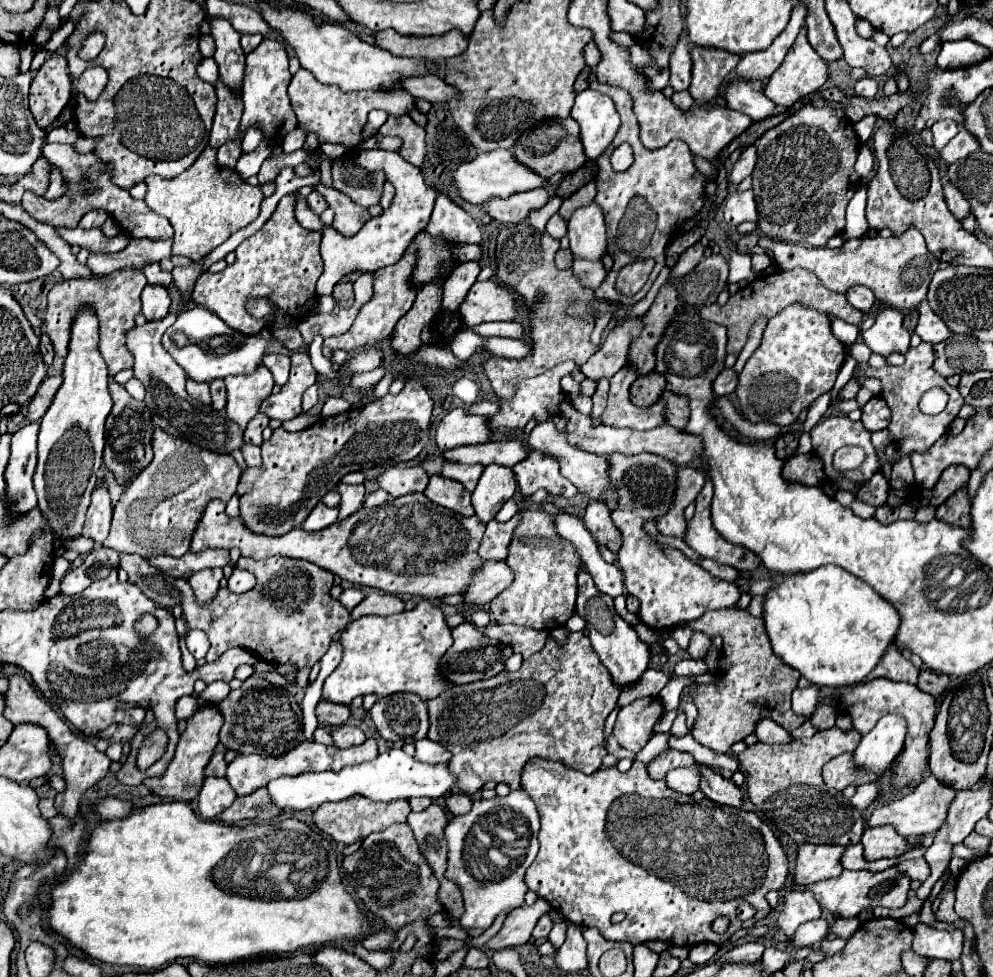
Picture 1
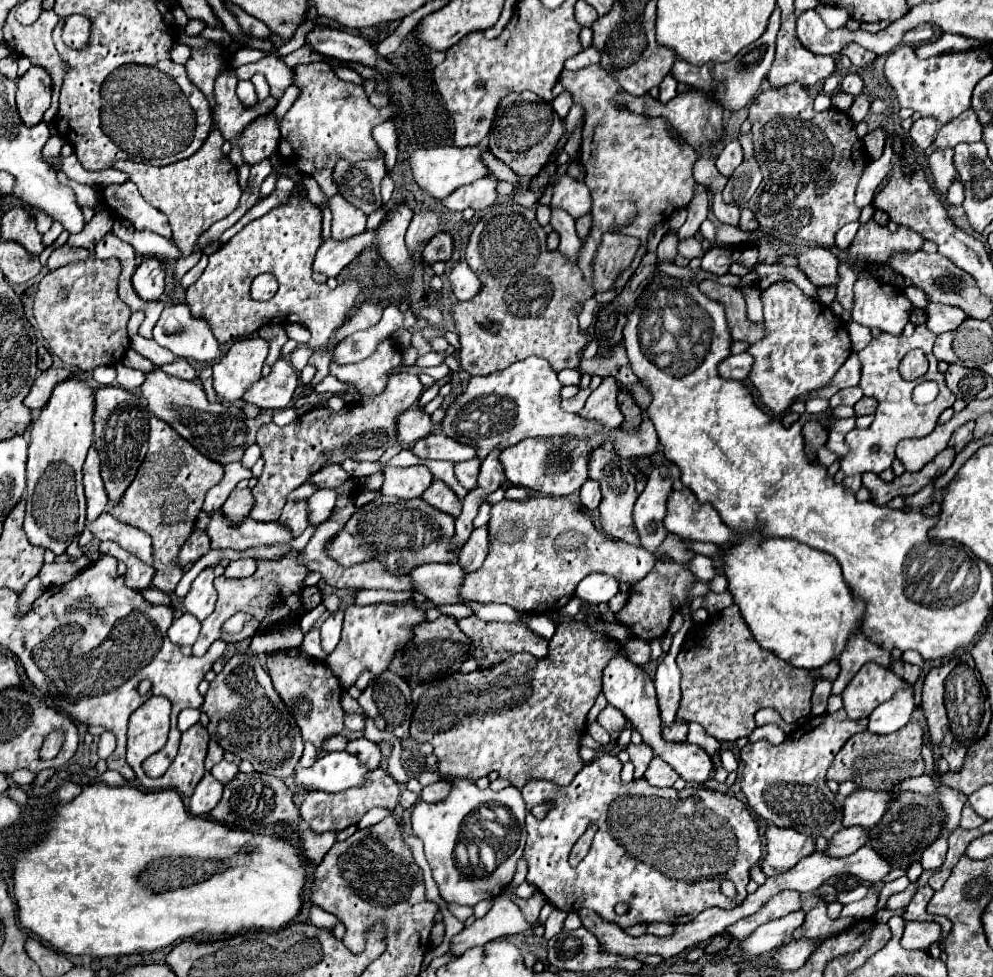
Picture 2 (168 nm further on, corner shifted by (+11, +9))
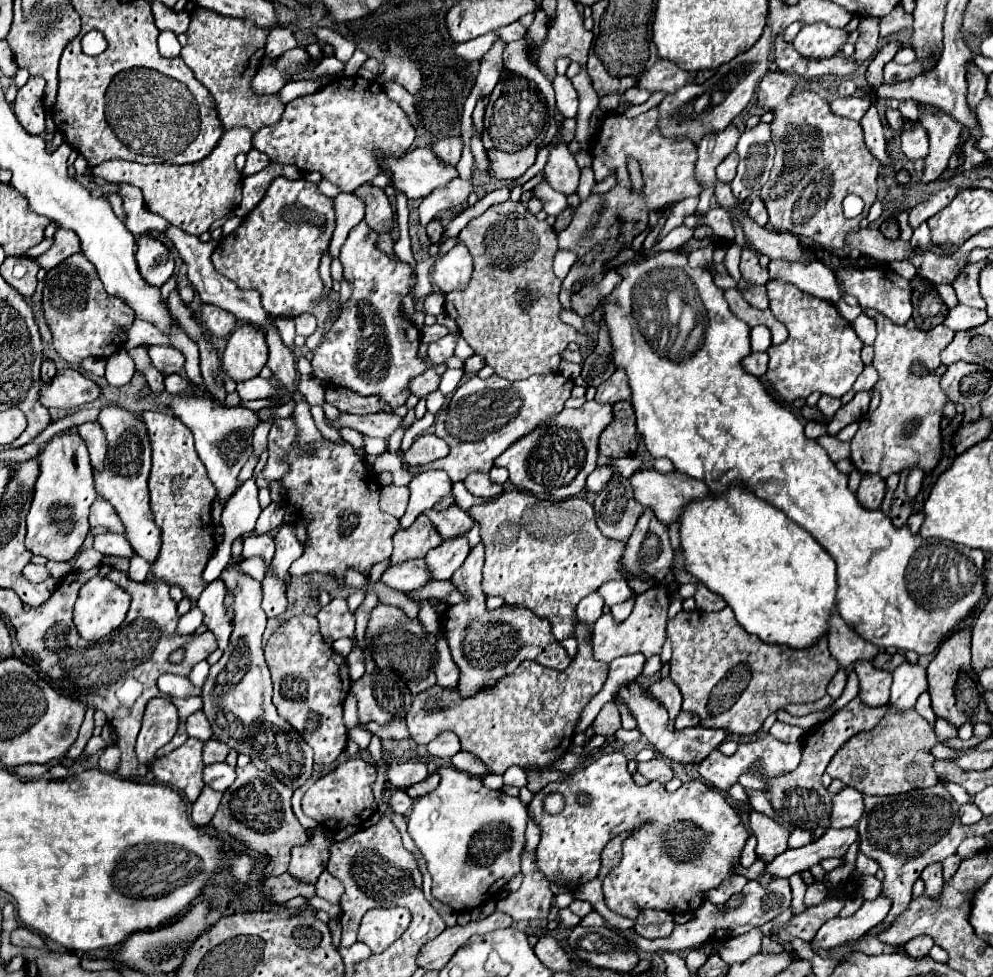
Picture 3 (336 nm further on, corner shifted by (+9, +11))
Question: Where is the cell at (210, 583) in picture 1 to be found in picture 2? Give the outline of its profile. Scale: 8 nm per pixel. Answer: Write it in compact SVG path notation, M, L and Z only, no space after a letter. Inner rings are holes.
M211 567L203 569L199 573L199 577L193 581L189 593L185 595L185 601L183 601L183 607L193 613L199 621L207 619L213 609L215 609L215 601L217 601L217 591L213 587L213 579L215 579L215 573Z

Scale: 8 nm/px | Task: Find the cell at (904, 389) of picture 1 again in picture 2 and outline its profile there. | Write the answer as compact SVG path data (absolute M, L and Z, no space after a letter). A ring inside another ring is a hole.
M919 325L919 327L915 327L915 333L911 337L879 333L877 337L873 337L873 341L863 351L859 351L859 359L863 365L863 377L861 377L859 387L863 389L865 395L877 399L877 411L875 411L873 423L867 429L853 429L845 437L845 443L849 447L849 453L841 459L841 469L845 471L845 475L867 473L867 471L881 473L881 471L889 469L896 458L897 443L903 439L929 435L935 429L939 415L955 403L957 397L947 389L945 377L937 369L937 359L933 355L935 339L937 339L937 335L933 331L929 331L925 325ZM911 349L923 349L923 353L929 357L929 371L925 377L921 377L917 381L903 381L897 367ZM923 381L935 381L939 385L939 397L933 403L917 405L917 403L913 403L911 395L913 395L913 387L917 387Z

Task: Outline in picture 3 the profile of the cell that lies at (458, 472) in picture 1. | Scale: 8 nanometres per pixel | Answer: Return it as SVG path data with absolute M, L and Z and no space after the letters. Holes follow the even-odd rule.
M473 471L473 475L467 475L467 479L463 483L471 495L483 497L483 499L499 495L503 491L503 485L493 483L489 479L489 473L483 473L483 471Z

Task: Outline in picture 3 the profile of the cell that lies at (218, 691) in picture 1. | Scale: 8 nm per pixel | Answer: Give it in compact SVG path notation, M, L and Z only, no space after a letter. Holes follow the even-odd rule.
M203 660L195 665L189 675L190 681L196 687L201 688L209 674L210 665L206 660Z

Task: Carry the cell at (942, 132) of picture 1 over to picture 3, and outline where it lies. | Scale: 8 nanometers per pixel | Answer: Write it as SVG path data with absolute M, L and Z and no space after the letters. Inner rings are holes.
M915 123L911 129L901 131L901 149L911 161L927 155L929 139L927 139L927 131L923 131L921 123Z

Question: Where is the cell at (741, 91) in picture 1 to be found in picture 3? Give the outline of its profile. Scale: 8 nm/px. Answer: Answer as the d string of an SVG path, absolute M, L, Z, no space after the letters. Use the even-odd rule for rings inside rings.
M657 61L641 79L635 87L643 87L649 91L665 91L665 93L675 93L683 85L691 83L691 73L683 71L681 67L675 67L671 61Z

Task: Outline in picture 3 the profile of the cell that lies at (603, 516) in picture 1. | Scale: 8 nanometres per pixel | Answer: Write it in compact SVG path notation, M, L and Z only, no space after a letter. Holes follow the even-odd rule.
M597 467L589 477L587 477L587 491L591 491L591 493L599 493L603 487L605 487L605 483L609 481L609 477L611 477L611 467Z

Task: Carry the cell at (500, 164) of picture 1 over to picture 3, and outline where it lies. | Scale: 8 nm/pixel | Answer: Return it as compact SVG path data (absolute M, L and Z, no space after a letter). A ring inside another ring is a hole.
M417 147L399 159L389 157L381 163L381 169L391 173L395 189L401 189L409 199L423 199L425 195L431 195L431 191L435 191L437 187L447 187L451 179L459 177L457 167L439 159L431 147Z

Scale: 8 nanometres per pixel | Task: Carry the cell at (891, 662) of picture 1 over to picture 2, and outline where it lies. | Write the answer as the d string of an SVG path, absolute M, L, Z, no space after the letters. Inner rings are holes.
M853 633L845 645L845 649L839 653L839 665L841 665L841 673L833 683L833 693L841 693L845 689L845 685L851 681L851 677L861 669L861 665L873 661L881 667L889 667L891 665L891 655L889 651L881 649L879 645L873 645L863 633Z

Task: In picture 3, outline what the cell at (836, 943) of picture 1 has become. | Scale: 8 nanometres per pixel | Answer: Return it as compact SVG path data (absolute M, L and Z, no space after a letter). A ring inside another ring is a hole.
M931 863L931 865L927 865L927 867L923 869L921 879L925 881L925 895L927 895L927 897L939 895L941 885L943 885L943 875L941 875L941 871L943 871L941 863Z

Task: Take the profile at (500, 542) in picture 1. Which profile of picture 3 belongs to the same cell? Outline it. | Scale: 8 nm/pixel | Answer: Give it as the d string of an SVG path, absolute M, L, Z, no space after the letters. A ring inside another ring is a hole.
M477 543L471 549L465 563L453 573L451 581L465 595L465 599L459 605L451 605L441 617L453 661L461 671L459 689L463 695L471 695L473 691L493 685L495 679L509 675L525 659L537 661L545 667L553 667L559 671L563 671L571 661L567 651L553 637L551 623L547 619L539 619L525 607L511 609L505 605L495 611L485 609L485 595L481 591L483 551L485 551L483 543Z

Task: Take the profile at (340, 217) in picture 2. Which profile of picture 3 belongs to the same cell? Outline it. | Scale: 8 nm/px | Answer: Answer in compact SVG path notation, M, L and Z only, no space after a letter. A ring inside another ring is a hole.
M365 221L349 231L339 259L345 267L343 277L351 283L353 295L343 305L341 315L321 339L313 355L313 375L325 385L345 387L359 395L377 395L391 407L403 405L409 397L407 383L432 365L444 364L453 355L455 339L447 335L429 344L426 361L417 355L417 329L399 311L403 297L409 293L411 267L391 261L375 245L377 233Z

